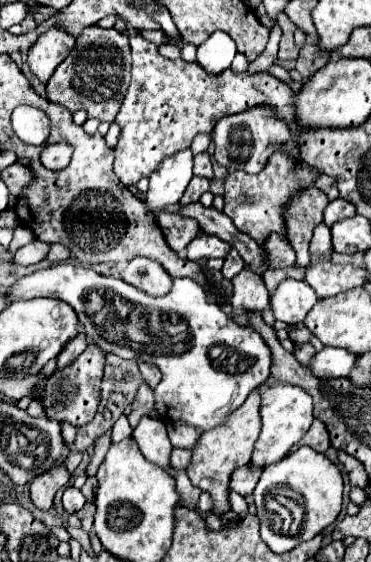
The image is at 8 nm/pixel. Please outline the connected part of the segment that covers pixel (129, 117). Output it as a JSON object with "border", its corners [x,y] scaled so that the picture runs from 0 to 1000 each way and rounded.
{"border":[[[380,60],[353,64],[353,96],[358,139],[315,203],[326,238],[310,260],[305,292],[310,310],[337,331],[364,331],[380,317],[407,313],[439,281],[509,263],[531,238],[563,238],[590,210],[655,199],[677,189],[730,185],[747,196],[747,206],[763,210],[779,228],[795,228],[795,167],[768,146],[720,128],[633,132],[612,121],[590,132],[563,132],[536,117],[536,110],[439,103],[423,93],[423,82]]]}

